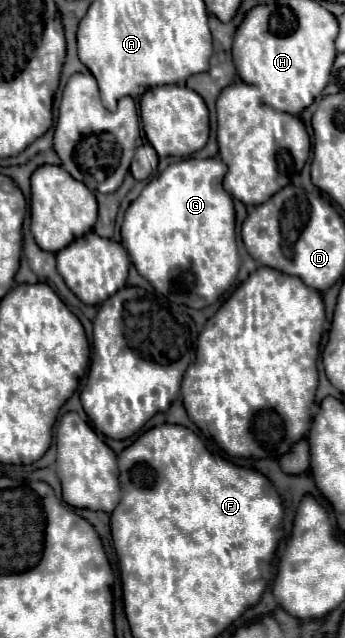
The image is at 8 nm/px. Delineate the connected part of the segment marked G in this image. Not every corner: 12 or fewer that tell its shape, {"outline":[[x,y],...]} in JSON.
{"outline":[[219,158],[181,159],[126,211],[157,293],[208,307],[236,279]]}

